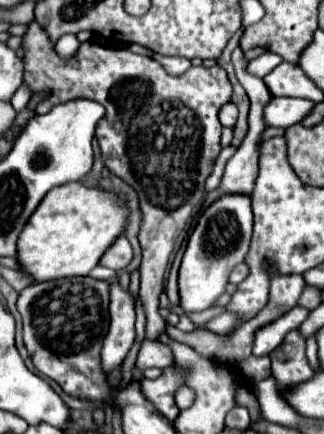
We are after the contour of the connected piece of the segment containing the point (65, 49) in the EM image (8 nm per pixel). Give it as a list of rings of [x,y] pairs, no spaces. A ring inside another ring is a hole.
[[[63,35],[63,37],[57,41],[55,51],[57,51],[57,55],[59,55],[61,59],[71,59],[71,57],[75,57],[75,53],[79,51],[79,47],[81,47],[81,43],[79,43],[79,39],[77,39],[75,35]]]

